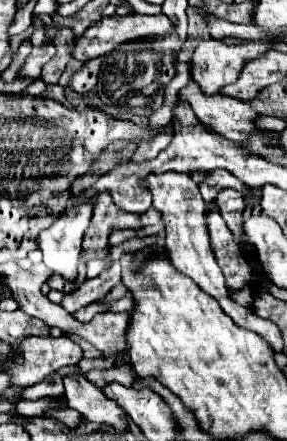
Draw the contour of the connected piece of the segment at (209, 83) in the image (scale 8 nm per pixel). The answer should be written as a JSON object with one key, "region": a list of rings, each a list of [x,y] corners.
{"region":[[[219,39],[201,41],[189,61],[191,79],[205,95],[215,95],[223,85],[239,77],[247,59],[267,53],[269,47],[271,41],[245,41],[237,47],[229,47]]]}

